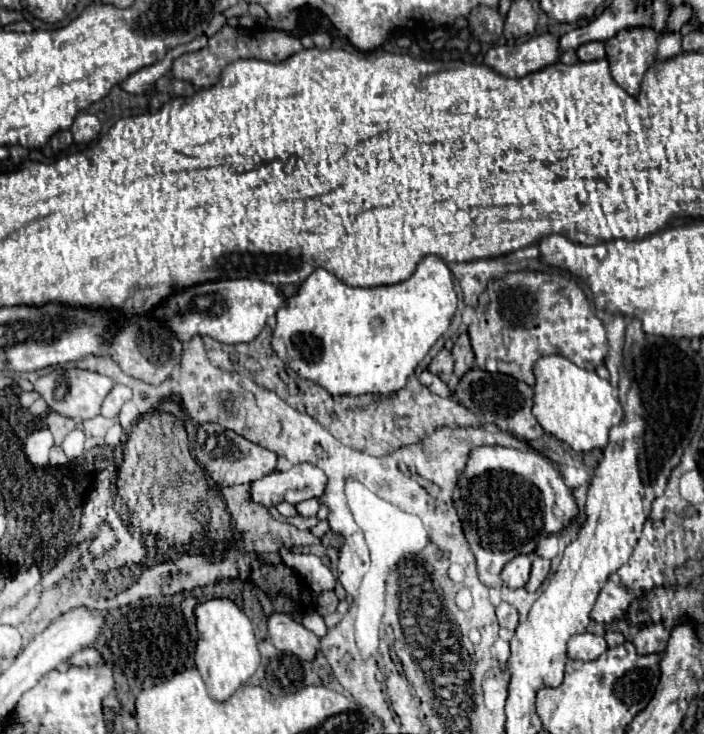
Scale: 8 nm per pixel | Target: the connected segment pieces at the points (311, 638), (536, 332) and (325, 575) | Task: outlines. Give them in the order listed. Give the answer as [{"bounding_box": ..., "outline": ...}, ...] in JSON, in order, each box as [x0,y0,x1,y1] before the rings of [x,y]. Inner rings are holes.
[{"bounding_box":[268,614,320,662],"outline":[[[272,614],[268,618],[268,638],[278,650],[294,654],[306,662],[312,662],[320,650],[318,636],[294,622],[288,614]]]},{"bounding_box":[468,270,608,386],"outline":[[[518,270],[508,272],[498,280],[492,280],[484,294],[480,296],[480,304],[476,308],[478,320],[470,324],[468,336],[472,342],[472,350],[476,354],[476,366],[484,372],[502,372],[516,380],[526,382],[528,386],[536,384],[534,376],[534,364],[542,356],[560,354],[568,360],[572,360],[576,366],[586,370],[596,370],[596,366],[604,364],[608,356],[608,340],[606,330],[602,322],[596,318],[596,314],[590,308],[590,302],[582,288],[560,274],[546,274],[546,272],[534,272],[534,270]]]},{"bounding_box":[280,546,336,592],"outline":[[[282,546],[280,548],[280,556],[284,560],[284,564],[292,570],[296,570],[314,592],[322,592],[322,590],[334,590],[336,586],[336,578],[332,576],[332,572],[320,562],[318,556],[314,554],[296,554],[290,548]]]}]

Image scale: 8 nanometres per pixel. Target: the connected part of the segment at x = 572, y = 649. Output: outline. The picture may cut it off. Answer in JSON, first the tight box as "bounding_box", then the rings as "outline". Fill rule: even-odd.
{"bounding_box":[568,632,606,660],"outline":[[[592,632],[576,634],[568,642],[568,658],[572,660],[596,660],[602,652],[606,652],[606,640]]]}

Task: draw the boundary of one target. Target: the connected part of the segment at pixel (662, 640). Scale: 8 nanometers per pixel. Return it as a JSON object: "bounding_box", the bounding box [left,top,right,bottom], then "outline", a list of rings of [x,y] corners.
{"bounding_box":[632,620,670,654],"outline":[[[660,620],[660,622],[652,622],[652,624],[642,626],[632,642],[640,654],[652,654],[652,652],[664,654],[668,638],[670,638],[670,630]]]}

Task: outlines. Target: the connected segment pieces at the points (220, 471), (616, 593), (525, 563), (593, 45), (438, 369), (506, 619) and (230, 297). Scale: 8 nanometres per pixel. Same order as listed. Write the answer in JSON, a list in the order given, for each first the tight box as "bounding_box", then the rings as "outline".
[{"bounding_box":[194,424,278,486],"outline":[[[202,424],[198,428],[198,440],[196,440],[194,454],[218,486],[252,484],[268,474],[278,472],[278,456],[272,450],[262,448],[236,432],[226,430],[220,424]]]},{"bounding_box":[592,580,636,624],"outline":[[[608,580],[596,598],[592,620],[602,624],[612,624],[614,620],[620,620],[630,610],[634,600],[636,596],[626,586]]]},{"bounding_box":[502,556,532,588],"outline":[[[516,556],[508,566],[502,570],[502,582],[508,588],[524,588],[532,570],[532,560],[528,556]]]},{"bounding_box":[576,42,606,62],"outline":[[[586,42],[576,52],[578,52],[578,58],[582,62],[592,62],[592,60],[606,58],[606,52],[604,52],[604,44],[602,42]]]},{"bounding_box":[428,348,454,384],"outline":[[[442,348],[442,350],[438,352],[438,356],[436,356],[436,358],[430,362],[430,366],[428,366],[428,370],[430,370],[432,374],[440,376],[440,378],[442,378],[446,384],[452,384],[452,382],[454,382],[452,368],[454,368],[452,354],[450,354],[446,348]]]},{"bounding_box":[496,602,520,630],"outline":[[[502,602],[498,608],[496,608],[496,616],[498,616],[498,622],[502,628],[508,628],[508,630],[514,630],[520,622],[520,614],[518,610],[512,606],[512,604],[506,604]]]},{"bounding_box":[156,280,286,344],"outline":[[[222,280],[194,286],[192,290],[184,290],[184,294],[176,294],[176,298],[168,298],[160,310],[156,310],[156,318],[164,318],[168,328],[182,340],[190,340],[192,336],[210,336],[224,344],[252,342],[268,324],[274,314],[286,306],[286,298],[280,288],[262,280]]]}]

